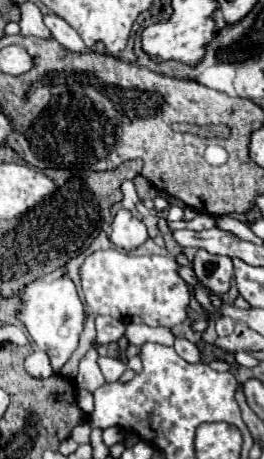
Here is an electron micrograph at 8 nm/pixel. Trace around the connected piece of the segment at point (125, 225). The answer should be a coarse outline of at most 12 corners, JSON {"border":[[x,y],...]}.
{"border":[[121,208],[111,242],[137,250],[149,238],[145,224]]}

